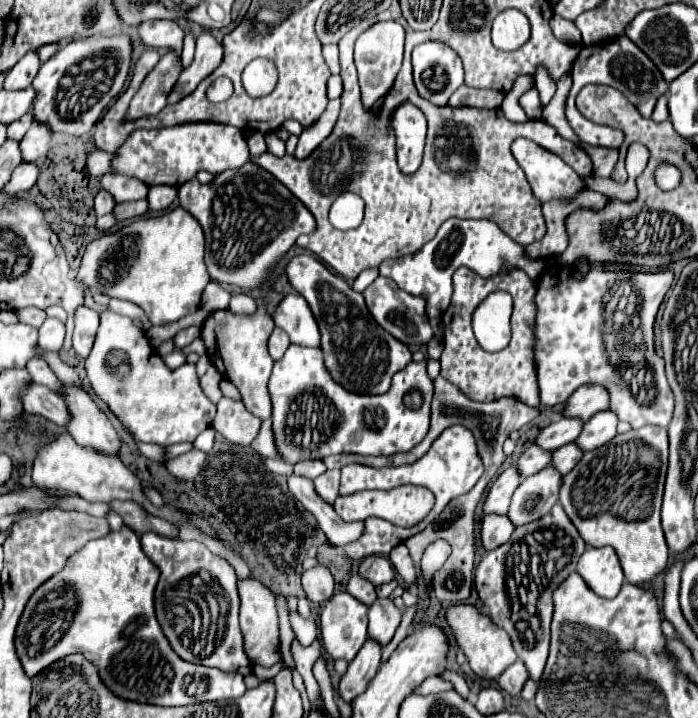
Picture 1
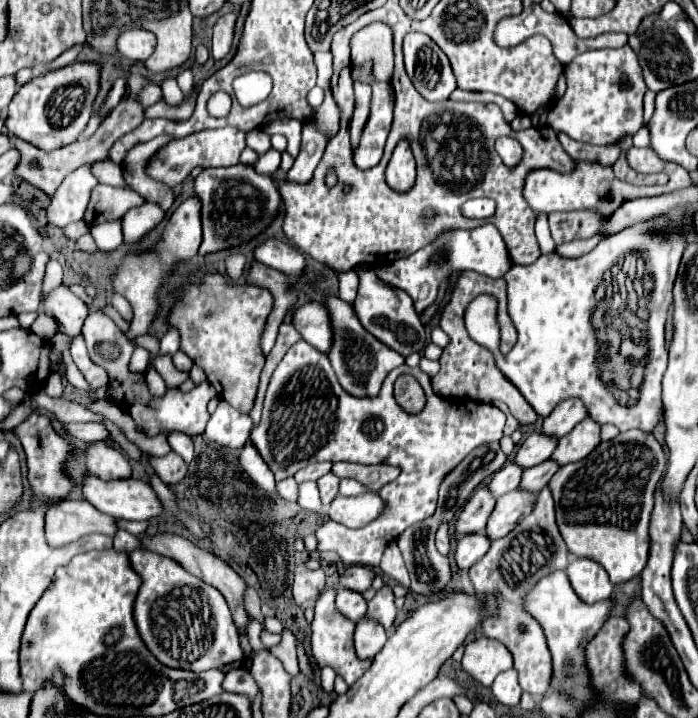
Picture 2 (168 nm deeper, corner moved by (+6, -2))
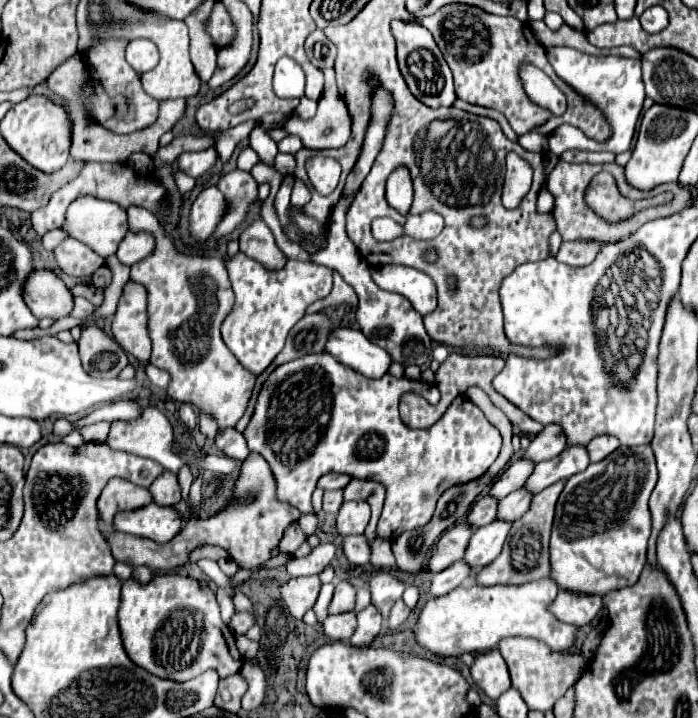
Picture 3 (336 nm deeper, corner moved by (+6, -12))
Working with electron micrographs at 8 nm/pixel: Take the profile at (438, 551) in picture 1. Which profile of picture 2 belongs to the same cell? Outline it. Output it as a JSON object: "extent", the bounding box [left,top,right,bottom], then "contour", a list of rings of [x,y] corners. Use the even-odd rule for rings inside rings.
{"extent":[435,523,450,555],"contour":[[[442,523],[435,535],[436,547],[443,555],[447,555],[450,549],[450,535],[448,530],[448,525],[446,523]]]}

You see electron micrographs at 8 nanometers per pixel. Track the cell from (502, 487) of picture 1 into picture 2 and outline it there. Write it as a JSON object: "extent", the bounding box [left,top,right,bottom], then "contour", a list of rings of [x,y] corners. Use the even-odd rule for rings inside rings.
{"extent":[454,486,496,538],"contour":[[[480,486],[466,502],[460,516],[456,518],[454,524],[456,538],[462,538],[466,534],[484,534],[484,526],[488,522],[488,514],[492,514],[494,504],[496,500],[492,498],[492,494],[488,494],[488,488]]]}

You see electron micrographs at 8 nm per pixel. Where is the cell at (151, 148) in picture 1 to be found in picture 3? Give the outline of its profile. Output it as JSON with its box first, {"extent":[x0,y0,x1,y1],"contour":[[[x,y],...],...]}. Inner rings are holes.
{"extent":[176,148,218,178],"contour":[[[206,148],[200,152],[182,152],[176,160],[176,168],[192,178],[206,174],[218,160],[216,148]]]}

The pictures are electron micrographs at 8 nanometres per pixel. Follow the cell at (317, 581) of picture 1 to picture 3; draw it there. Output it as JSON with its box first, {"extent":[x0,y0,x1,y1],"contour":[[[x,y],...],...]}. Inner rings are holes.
{"extent":[280,576,320,620],"contour":[[[308,576],[308,578],[290,578],[282,586],[280,594],[282,594],[282,600],[286,602],[288,612],[296,620],[302,620],[304,612],[314,606],[318,592],[320,592],[318,576]]]}

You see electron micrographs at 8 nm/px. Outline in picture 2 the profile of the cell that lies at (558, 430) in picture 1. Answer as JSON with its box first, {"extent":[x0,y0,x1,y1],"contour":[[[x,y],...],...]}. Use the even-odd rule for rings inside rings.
{"extent":[514,432,556,470],"contour":[[[540,432],[530,434],[522,442],[518,454],[514,456],[514,462],[516,462],[516,466],[520,466],[524,470],[532,468],[532,466],[548,460],[552,456],[554,448],[556,448],[556,442],[552,442],[552,438],[544,438],[544,434],[540,434]]]}

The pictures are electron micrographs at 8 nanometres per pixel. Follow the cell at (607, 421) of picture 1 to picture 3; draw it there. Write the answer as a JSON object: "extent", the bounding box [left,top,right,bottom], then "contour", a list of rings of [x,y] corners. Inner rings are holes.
{"extent":[524,446,590,494],"contour":[[[568,446],[560,456],[556,456],[554,460],[546,460],[536,464],[534,472],[530,474],[528,482],[524,484],[532,494],[548,488],[550,484],[554,484],[556,480],[568,480],[570,476],[584,472],[590,464],[588,458],[588,450],[586,446]]]}

